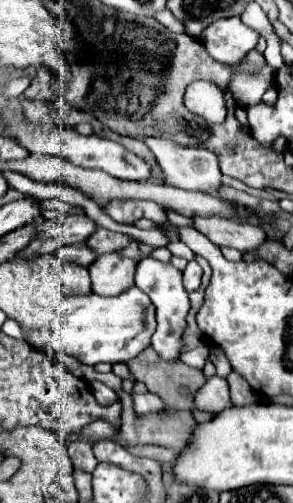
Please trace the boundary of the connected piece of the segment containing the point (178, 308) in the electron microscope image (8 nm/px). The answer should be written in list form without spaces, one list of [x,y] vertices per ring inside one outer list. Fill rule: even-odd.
[[[143,258],[137,264],[135,286],[139,286],[157,308],[157,330],[153,334],[153,348],[165,360],[179,358],[181,350],[181,334],[187,326],[185,316],[189,312],[189,294],[181,284],[181,270],[177,270],[171,262],[159,262],[155,258]]]

